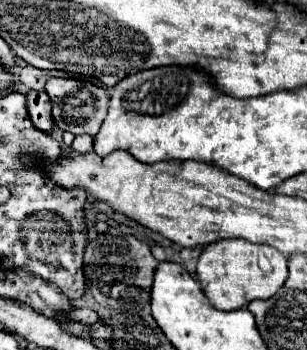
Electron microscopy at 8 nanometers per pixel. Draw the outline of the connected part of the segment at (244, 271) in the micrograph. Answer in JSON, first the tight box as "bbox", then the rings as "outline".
{"bbox":[197,239,287,311],"outline":[[[221,239],[203,249],[197,261],[197,281],[215,309],[233,311],[255,299],[273,297],[287,279],[287,257],[271,245],[255,245],[245,239]]]}

